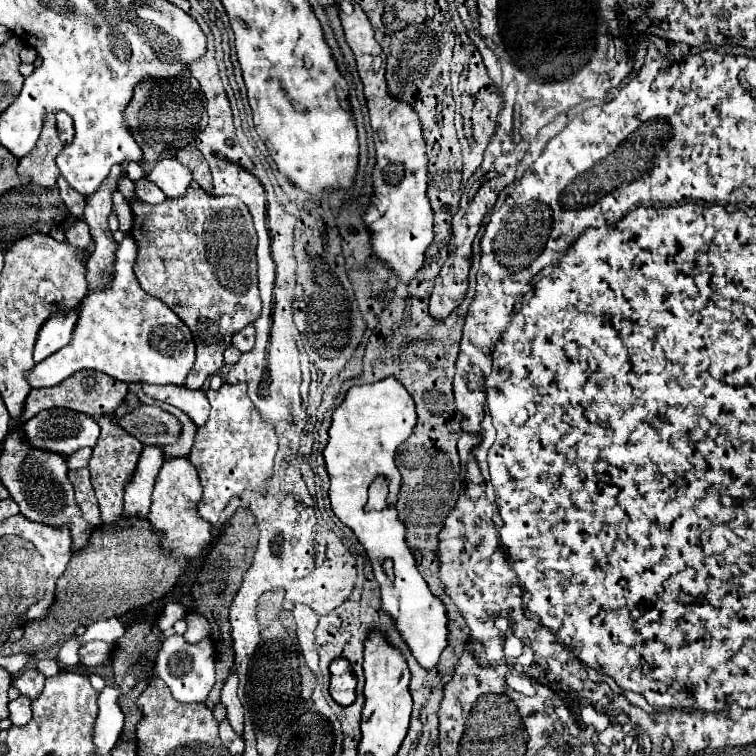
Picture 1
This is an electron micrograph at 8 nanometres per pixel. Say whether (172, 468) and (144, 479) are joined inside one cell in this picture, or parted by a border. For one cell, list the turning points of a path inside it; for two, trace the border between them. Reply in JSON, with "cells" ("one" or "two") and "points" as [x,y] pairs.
{"cells":"two","points":[[146,519],[148,512],[150,511],[151,497],[153,494],[156,476],[158,475],[160,468],[162,468],[162,464],[164,464],[165,459]]}

